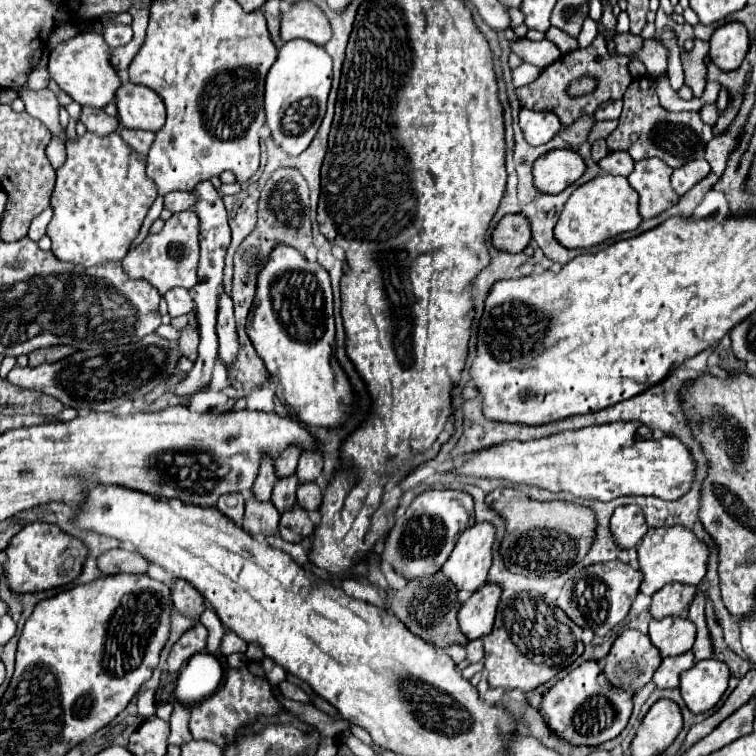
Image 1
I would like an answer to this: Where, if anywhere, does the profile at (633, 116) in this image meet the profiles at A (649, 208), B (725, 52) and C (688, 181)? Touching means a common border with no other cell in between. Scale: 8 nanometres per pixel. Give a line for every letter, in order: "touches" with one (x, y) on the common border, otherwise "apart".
A: touches (658, 158)
B: apart
C: touches (687, 162)

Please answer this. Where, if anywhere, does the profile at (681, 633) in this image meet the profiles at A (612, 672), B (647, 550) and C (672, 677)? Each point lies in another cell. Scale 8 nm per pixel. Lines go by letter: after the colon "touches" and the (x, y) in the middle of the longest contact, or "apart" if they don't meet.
A: touches (654, 645)
B: apart
C: touches (676, 654)

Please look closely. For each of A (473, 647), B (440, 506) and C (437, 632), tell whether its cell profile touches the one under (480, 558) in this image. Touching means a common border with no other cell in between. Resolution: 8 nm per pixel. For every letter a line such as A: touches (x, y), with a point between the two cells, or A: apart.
A: apart
B: touches (456, 543)
C: touches (450, 580)

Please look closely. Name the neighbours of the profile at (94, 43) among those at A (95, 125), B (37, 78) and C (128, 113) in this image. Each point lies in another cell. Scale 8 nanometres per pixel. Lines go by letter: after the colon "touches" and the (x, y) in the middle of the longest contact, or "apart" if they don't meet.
A: touches (93, 106)
B: touches (48, 71)
C: touches (116, 91)

